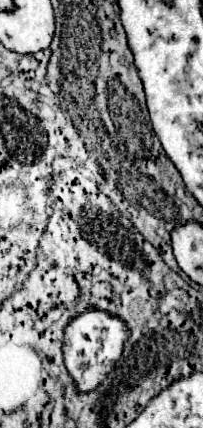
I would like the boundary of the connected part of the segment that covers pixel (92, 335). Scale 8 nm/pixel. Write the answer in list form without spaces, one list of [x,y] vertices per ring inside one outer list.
[[[88,309],[70,319],[70,323],[64,327],[62,353],[64,353],[64,365],[80,393],[90,393],[98,389],[102,381],[110,375],[110,371],[116,369],[118,359],[122,357],[122,351],[128,343],[128,337],[130,337],[130,329],[124,323],[124,319],[108,311]]]

